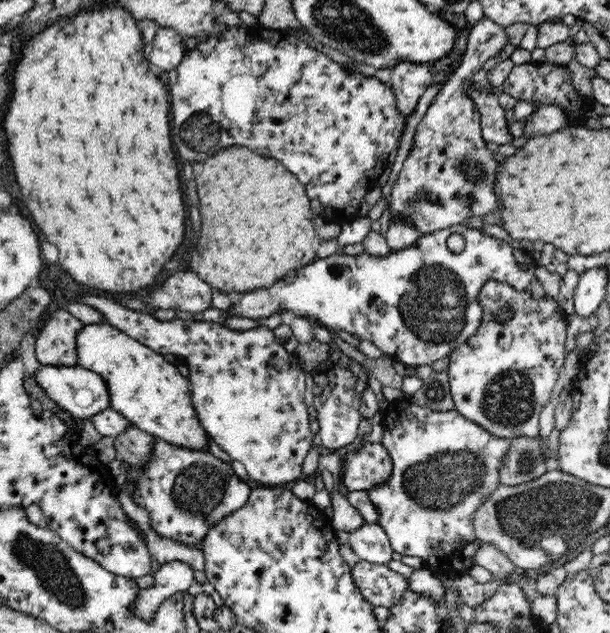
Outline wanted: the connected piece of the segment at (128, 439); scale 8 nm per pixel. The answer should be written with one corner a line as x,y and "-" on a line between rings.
136,425
128,426
120,436
115,436
114,440
118,458
140,470
152,460
154,444
156,437
140,430

